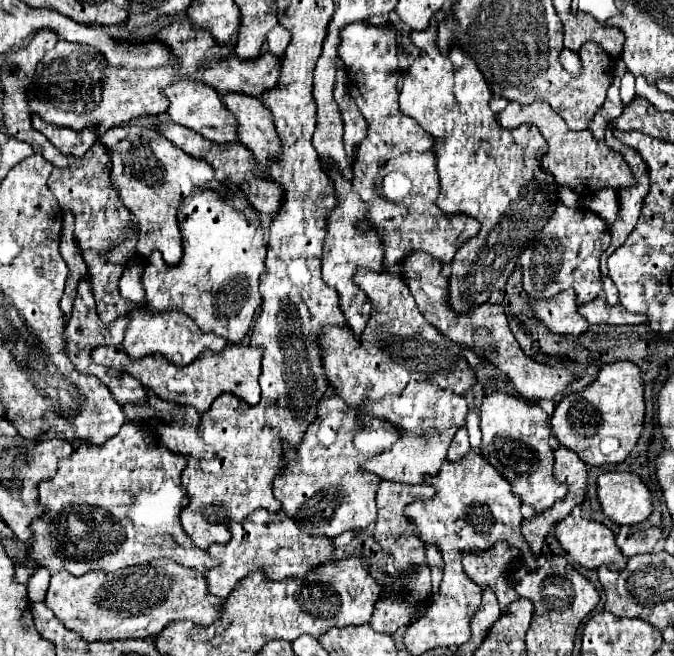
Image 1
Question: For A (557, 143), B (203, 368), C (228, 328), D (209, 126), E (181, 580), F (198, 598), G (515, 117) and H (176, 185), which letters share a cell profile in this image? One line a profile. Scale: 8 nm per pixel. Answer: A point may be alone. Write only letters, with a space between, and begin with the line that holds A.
A G
B
C
D
E F
H

